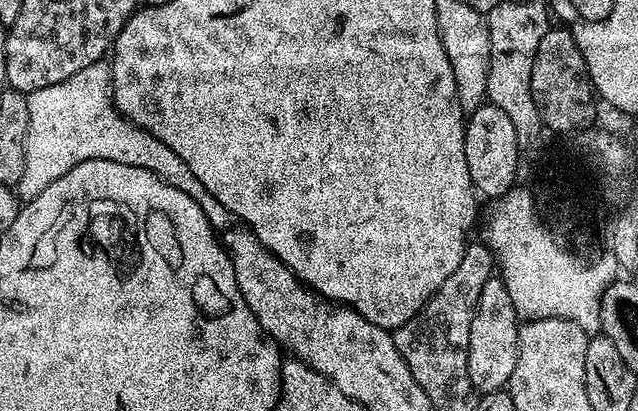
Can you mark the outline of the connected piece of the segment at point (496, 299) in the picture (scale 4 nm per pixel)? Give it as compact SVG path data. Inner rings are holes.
M492 275L488 283L484 283L484 291L480 291L478 306L472 315L472 331L468 335L468 375L472 379L472 387L479 394L496 393L509 386L512 371L516 371L519 328L520 318L512 303L512 295L508 295L508 287L504 287L501 276Z

